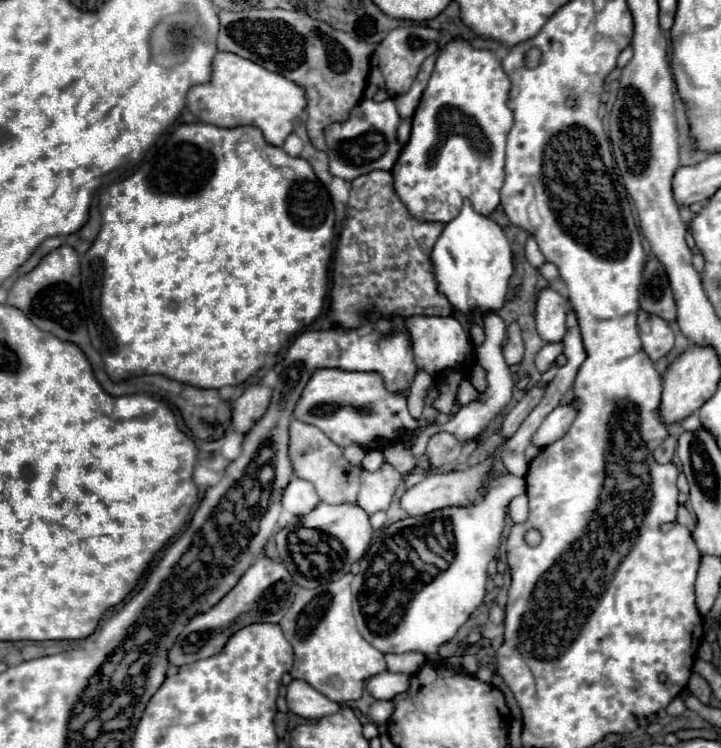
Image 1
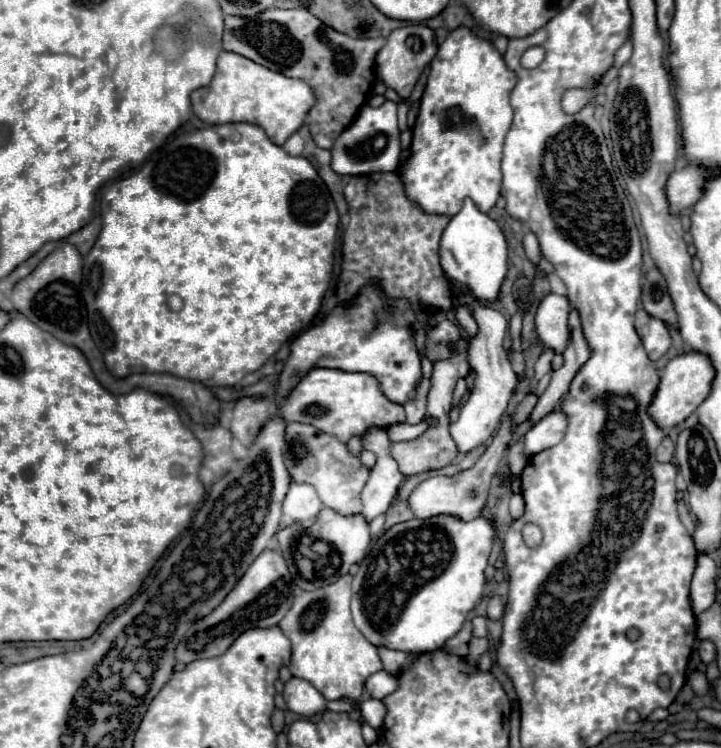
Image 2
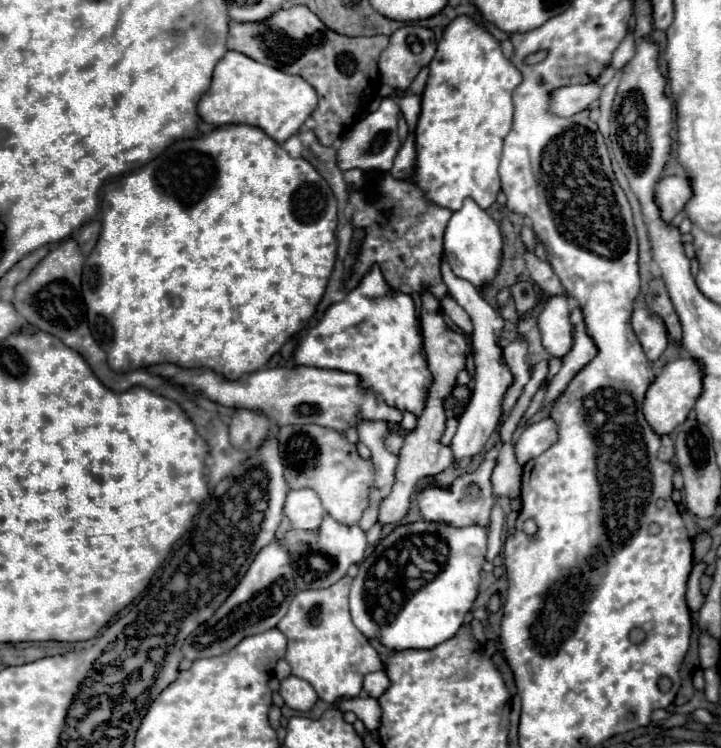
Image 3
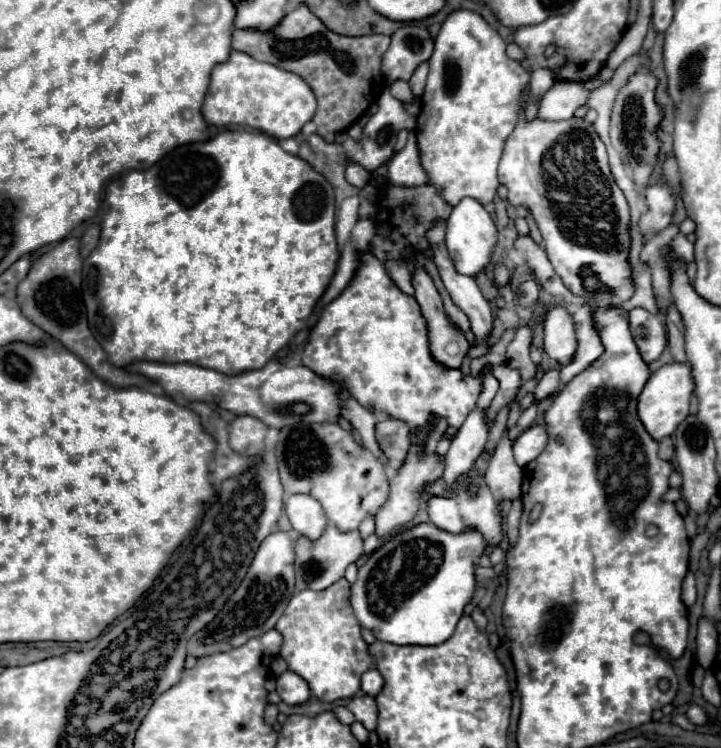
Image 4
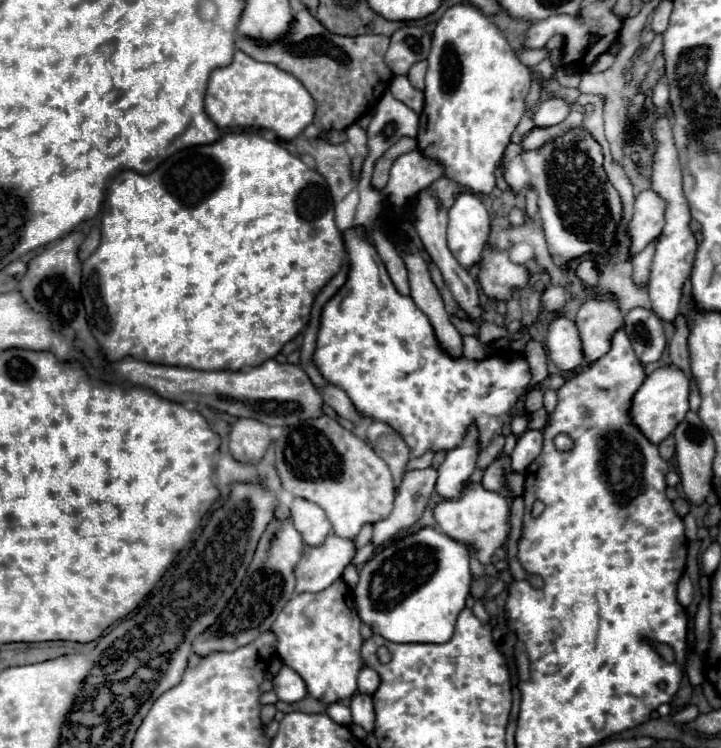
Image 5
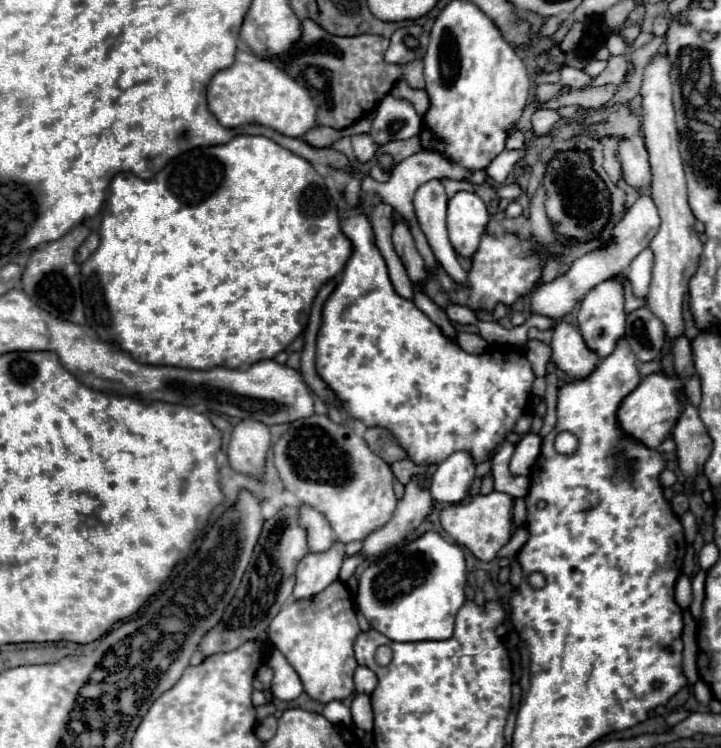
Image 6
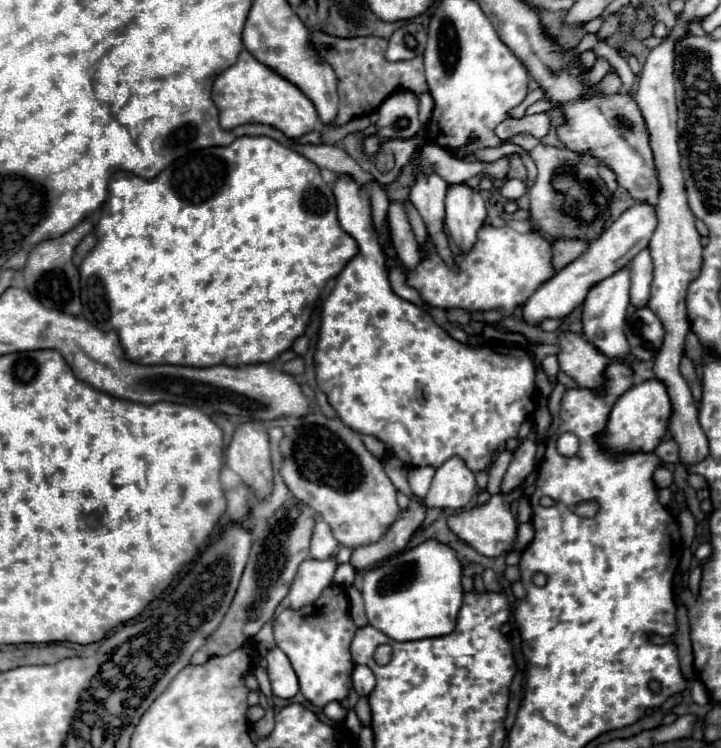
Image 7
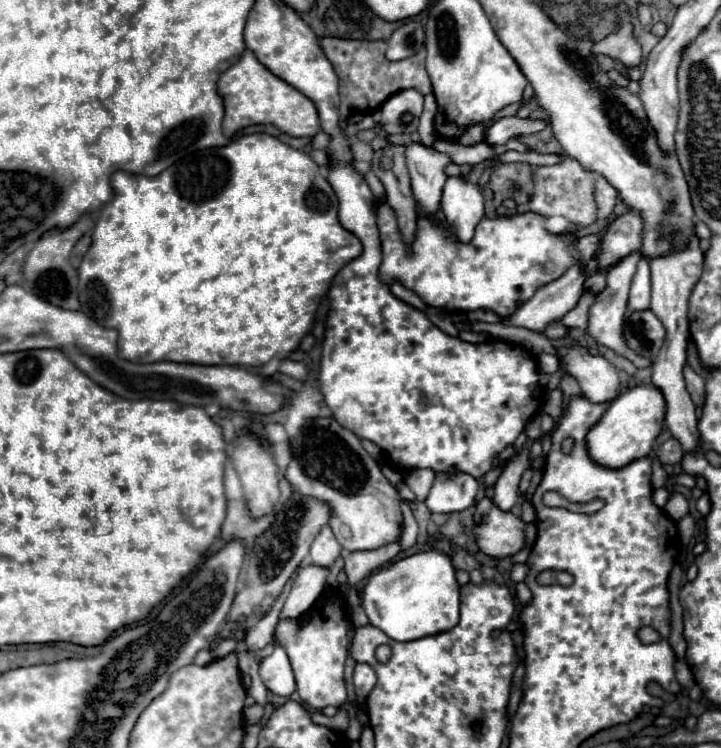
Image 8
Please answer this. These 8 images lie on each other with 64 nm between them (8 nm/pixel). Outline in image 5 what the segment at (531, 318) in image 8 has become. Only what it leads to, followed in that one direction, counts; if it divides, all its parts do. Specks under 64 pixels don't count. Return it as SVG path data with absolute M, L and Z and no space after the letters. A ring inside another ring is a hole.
M644 190L636 196L634 218L630 222L632 254L640 252L648 242L660 236L660 228L664 228L664 200L660 200L656 192ZM588 260L578 266L576 274L578 274L586 284L594 284L596 278L598 278L598 272L596 272L596 268L594 268L594 262L588 262ZM548 286L542 294L542 306L552 312L560 312L566 304L566 290L562 286Z

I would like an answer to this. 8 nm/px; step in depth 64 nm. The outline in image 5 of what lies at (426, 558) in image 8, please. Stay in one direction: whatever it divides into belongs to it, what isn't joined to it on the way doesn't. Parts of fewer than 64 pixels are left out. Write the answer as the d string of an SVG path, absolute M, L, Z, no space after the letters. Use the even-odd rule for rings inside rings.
M426 526L384 546L360 568L354 604L374 634L398 644L442 644L452 638L454 624L470 594L472 548Z

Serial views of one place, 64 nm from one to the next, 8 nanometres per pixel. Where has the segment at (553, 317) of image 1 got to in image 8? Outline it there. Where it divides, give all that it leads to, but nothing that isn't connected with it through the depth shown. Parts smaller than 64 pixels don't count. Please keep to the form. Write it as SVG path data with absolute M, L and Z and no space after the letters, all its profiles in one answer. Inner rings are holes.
M572 344L570 352L560 358L560 368L574 376L582 394L592 402L614 400L622 390L620 372L604 356L594 356L582 344Z

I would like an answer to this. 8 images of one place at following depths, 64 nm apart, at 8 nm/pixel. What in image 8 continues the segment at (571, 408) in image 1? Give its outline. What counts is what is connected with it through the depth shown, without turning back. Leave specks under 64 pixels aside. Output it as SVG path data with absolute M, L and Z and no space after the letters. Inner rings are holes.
M522 448L504 468L494 486L494 504L502 510L510 510L518 500L518 484L522 474L530 468L530 450Z

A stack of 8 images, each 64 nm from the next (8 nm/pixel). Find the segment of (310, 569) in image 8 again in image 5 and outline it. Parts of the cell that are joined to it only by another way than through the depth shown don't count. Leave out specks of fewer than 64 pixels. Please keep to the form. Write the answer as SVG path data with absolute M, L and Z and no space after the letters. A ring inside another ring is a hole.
M334 532L320 548L306 546L296 570L296 592L320 592L342 578L344 568L356 554L354 540L344 540Z

